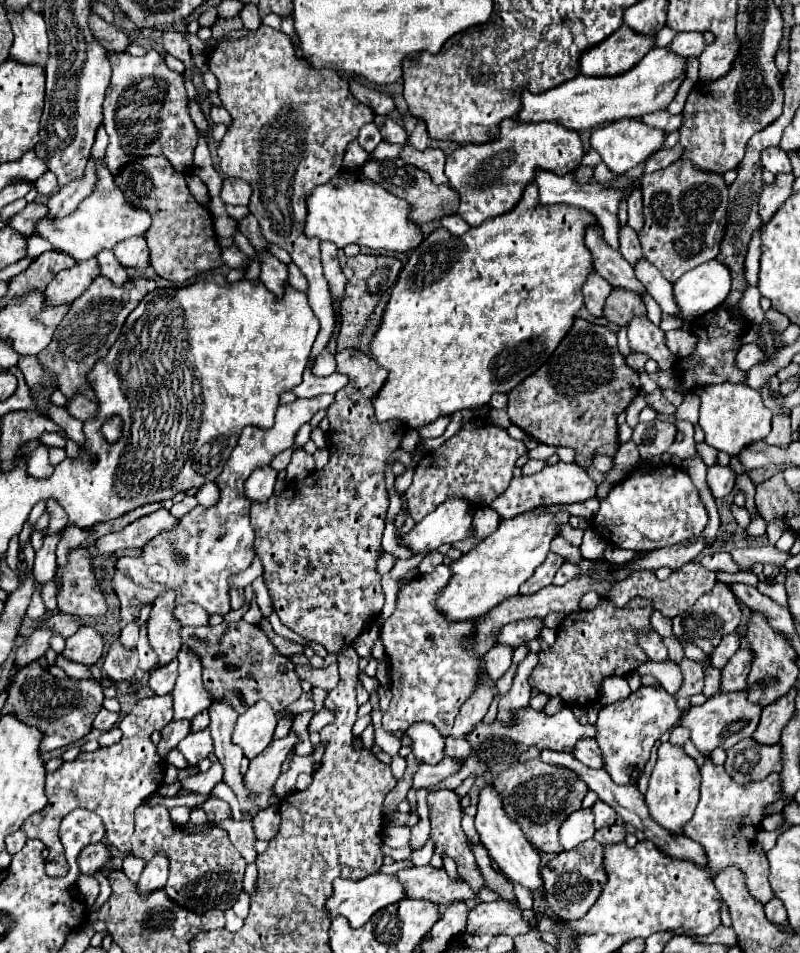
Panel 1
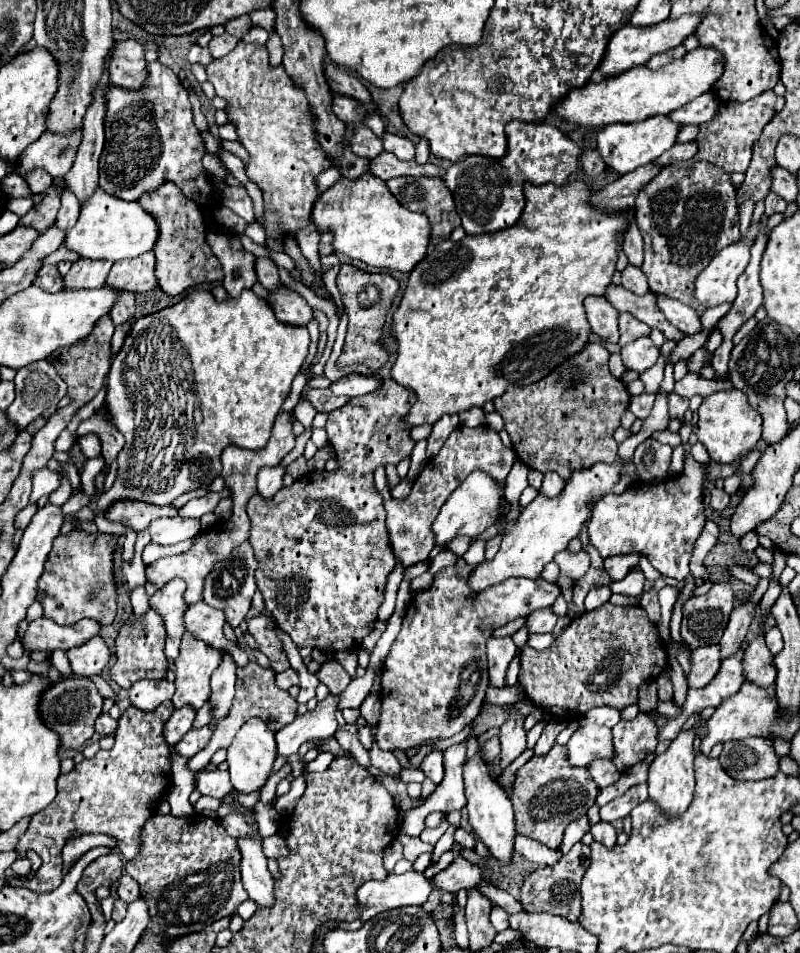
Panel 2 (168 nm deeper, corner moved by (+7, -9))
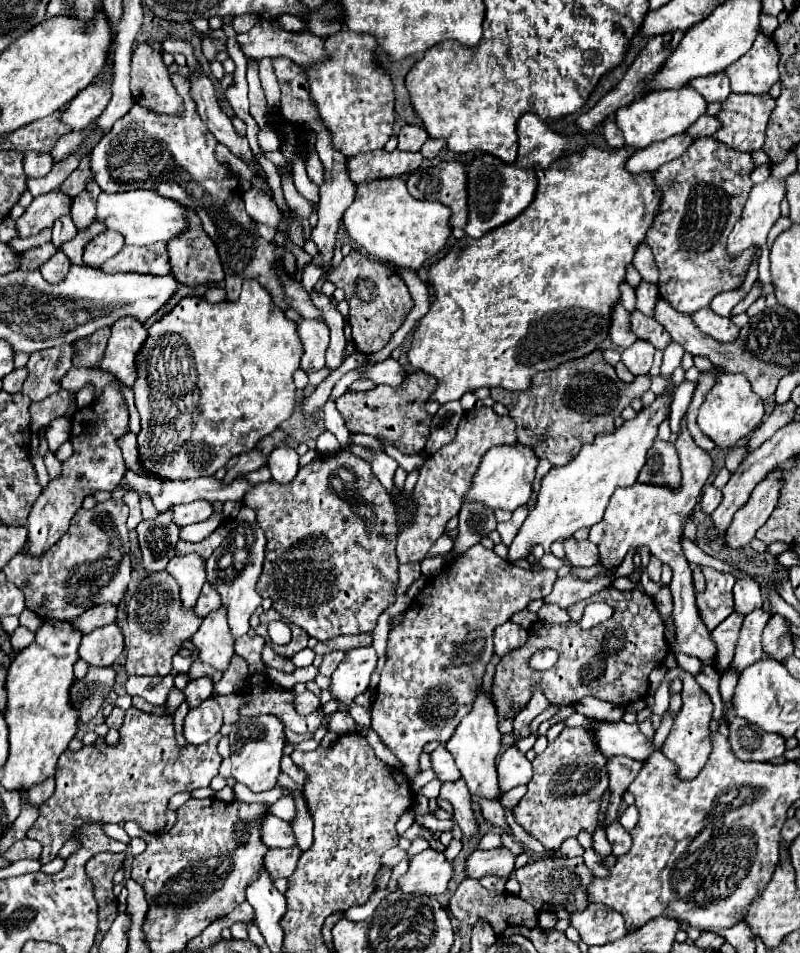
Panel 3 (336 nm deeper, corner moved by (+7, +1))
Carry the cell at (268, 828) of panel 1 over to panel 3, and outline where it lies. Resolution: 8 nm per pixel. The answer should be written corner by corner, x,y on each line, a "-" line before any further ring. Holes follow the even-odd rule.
293,845
291,849
269,849
267,857
265,857
265,867
267,867
271,879
289,877
295,869
299,855
301,855
299,845

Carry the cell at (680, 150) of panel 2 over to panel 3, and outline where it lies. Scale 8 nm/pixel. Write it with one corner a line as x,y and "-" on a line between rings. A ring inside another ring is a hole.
703,115
703,117
699,117
687,131
685,131
685,135
689,135
689,137
693,137
693,139
699,139
699,137
709,137
709,135
713,135
717,129
719,129
719,121
715,119
715,117
709,117
709,115

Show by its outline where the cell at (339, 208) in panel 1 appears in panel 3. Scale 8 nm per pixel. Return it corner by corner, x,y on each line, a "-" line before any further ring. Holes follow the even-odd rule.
391,177
391,179
375,179
363,185
357,185
357,197
353,205
345,211
343,215
343,225
347,235
369,255
373,255
381,263
393,263
397,267
405,269
419,269
429,257
433,257
439,249
445,247
445,241
451,233
451,227
447,225
451,215
451,209
437,201
417,201
409,195
405,181
401,177

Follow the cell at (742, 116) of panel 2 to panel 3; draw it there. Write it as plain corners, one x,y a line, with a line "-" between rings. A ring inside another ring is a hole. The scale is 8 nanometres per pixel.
731,93
729,99
723,101
721,111
717,113
717,119
721,121
721,129
713,137
735,151
745,151
745,153
759,151
763,147
765,127
767,127
767,121
769,121
769,115
773,109
775,109
775,99
769,93
759,95
759,97

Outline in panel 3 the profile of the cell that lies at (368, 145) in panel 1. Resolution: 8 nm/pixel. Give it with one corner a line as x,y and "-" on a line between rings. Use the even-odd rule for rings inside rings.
343,29
325,41
327,61
317,67
305,67
319,117
331,131
333,145
345,157
383,149
393,133
393,83
373,61
373,51
377,49
375,45
375,37

